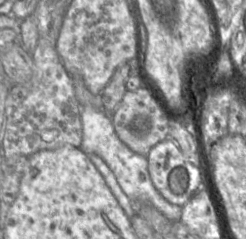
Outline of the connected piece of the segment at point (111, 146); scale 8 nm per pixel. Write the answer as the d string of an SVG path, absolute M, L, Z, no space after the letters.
M92 106L81 107L82 143L80 149L86 154L100 156L114 173L123 192L134 203L150 203L171 221L179 221L182 206L166 200L154 186L149 171L148 160L145 155L133 152L117 136L111 115Z

